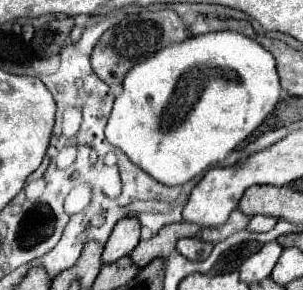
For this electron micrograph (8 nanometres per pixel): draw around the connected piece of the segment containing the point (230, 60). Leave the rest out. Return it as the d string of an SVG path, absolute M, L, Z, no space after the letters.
M229 30L191 36L179 44L161 48L129 70L123 80L123 92L115 98L105 136L157 182L181 186L209 170L209 166L225 160L273 112L279 98L281 82L277 78L275 58L261 44Z

